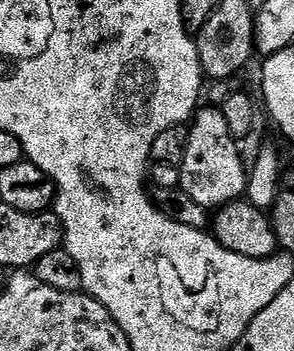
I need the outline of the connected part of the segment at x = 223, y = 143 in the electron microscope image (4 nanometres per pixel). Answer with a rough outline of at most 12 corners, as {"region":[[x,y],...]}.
{"region":[[221,106],[195,111],[180,189],[217,209],[245,196],[248,167]]}

